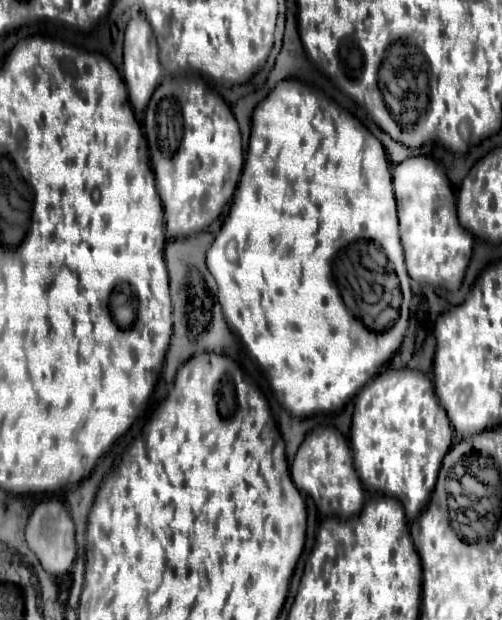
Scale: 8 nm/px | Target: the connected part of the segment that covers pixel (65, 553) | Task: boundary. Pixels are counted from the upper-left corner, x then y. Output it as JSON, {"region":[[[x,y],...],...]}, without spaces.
{"region":[[[42,500],[30,514],[28,526],[26,526],[26,542],[30,550],[38,556],[40,564],[48,574],[60,576],[72,568],[72,562],[76,558],[76,540],[74,540],[74,524],[66,510],[66,506],[60,500]]]}

